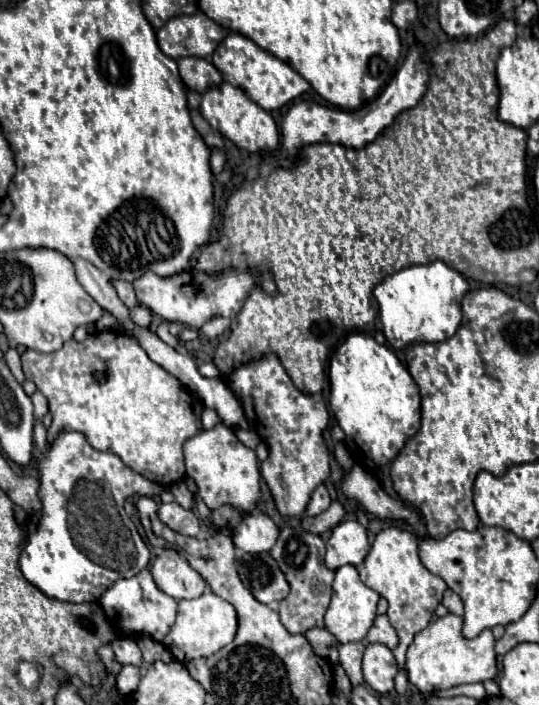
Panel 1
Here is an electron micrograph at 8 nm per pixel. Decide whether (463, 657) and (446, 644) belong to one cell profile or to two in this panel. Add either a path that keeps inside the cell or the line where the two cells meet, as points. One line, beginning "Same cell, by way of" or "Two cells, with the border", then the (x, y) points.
Same cell, by way of (460, 651)

